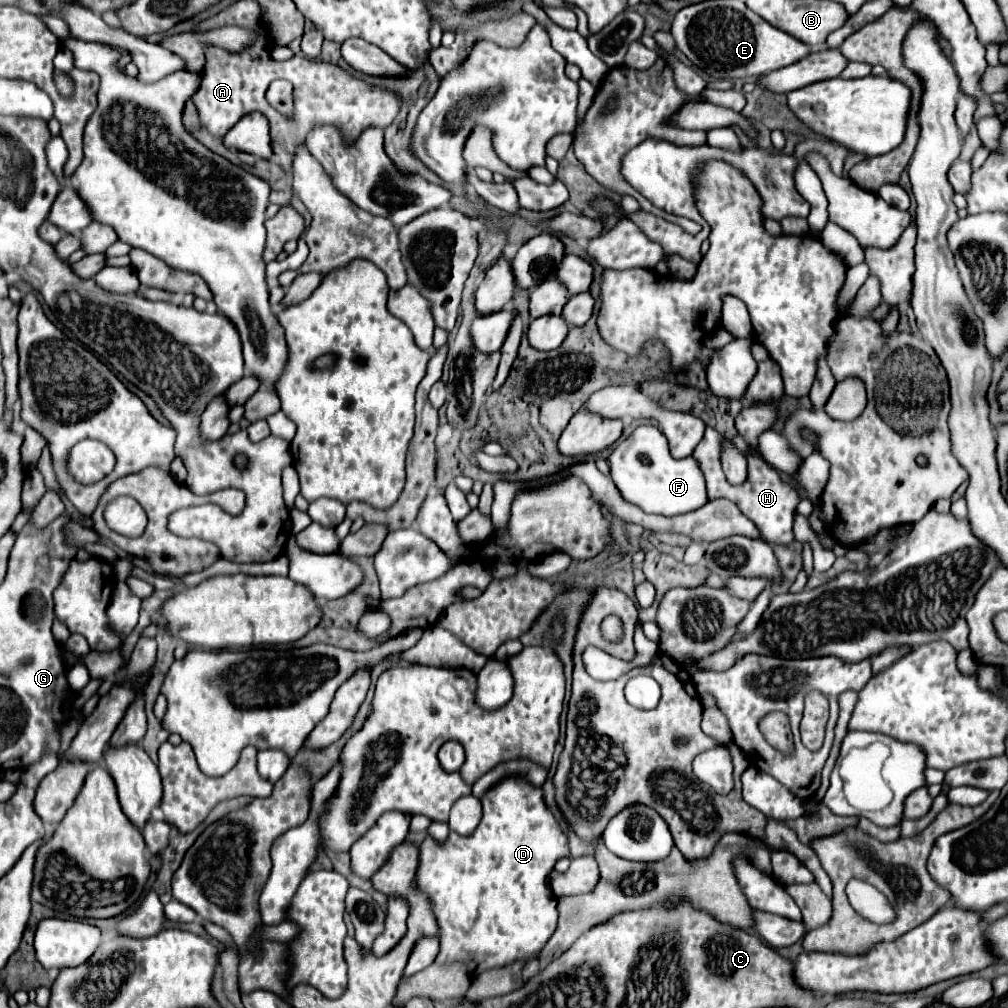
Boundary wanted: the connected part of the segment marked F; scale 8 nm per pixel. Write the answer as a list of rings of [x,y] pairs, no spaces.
[[[641,425],[625,441],[621,441],[609,455],[609,465],[611,479],[615,481],[621,495],[647,513],[669,517],[695,511],[709,501],[703,471],[695,457],[673,459],[665,435],[653,425]]]

